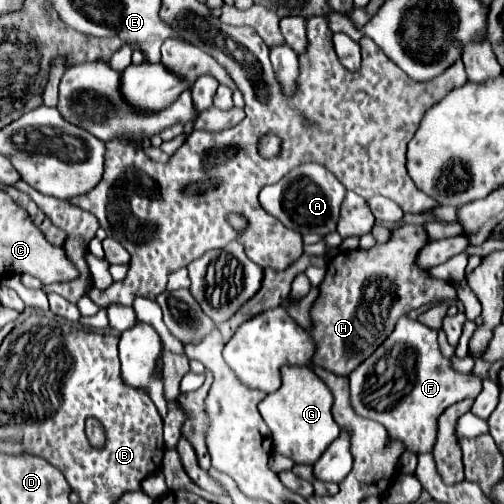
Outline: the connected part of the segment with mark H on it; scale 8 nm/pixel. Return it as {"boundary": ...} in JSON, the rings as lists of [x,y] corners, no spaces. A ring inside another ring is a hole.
{"boundary":[[[402,224],[392,232],[388,244],[376,244],[370,250],[338,252],[326,268],[326,278],[320,284],[320,296],[312,306],[312,330],[316,340],[316,356],[312,364],[322,366],[338,376],[348,376],[366,356],[380,346],[396,326],[396,320],[432,302],[458,300],[456,288],[448,280],[432,278],[416,264],[420,248],[430,242],[424,226]],[[382,292],[384,308],[382,312]]]}

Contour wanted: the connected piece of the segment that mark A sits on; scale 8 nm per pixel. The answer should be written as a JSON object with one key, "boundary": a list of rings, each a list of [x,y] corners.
{"boundary":[[[310,162],[288,172],[288,176],[284,176],[284,180],[280,180],[278,184],[266,186],[260,192],[260,204],[268,214],[276,216],[286,228],[300,234],[324,236],[336,230],[338,212],[340,212],[344,194],[346,194],[346,188],[332,172],[328,172],[320,164]]]}

